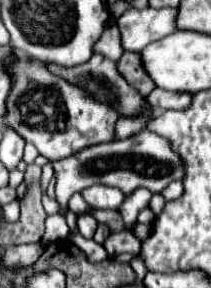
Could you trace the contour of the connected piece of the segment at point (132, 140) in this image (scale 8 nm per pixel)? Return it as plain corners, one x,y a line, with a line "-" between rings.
146,128
140,134
130,136
126,140
112,140
106,144
90,146
90,150
80,150
78,154
72,154
70,158
64,158
62,162
52,162
52,166
56,172
56,202
60,206
60,212
54,216
48,216
46,234
44,234
42,244
64,240
70,234
64,212
68,210
68,200
72,198
72,194
82,192
86,186
106,184
106,186
120,188
126,196
132,194
136,188
144,186
144,188
152,190
154,194
158,194
170,182
184,180
184,176
186,176
182,158
172,150
170,142

